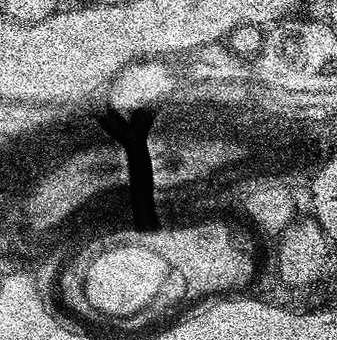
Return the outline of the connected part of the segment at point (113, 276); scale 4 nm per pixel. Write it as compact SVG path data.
M112 243L97 253L88 265L84 276L84 287L87 299L105 318L117 319L140 313L152 304L154 295L162 291L170 270L166 259L150 247Z

